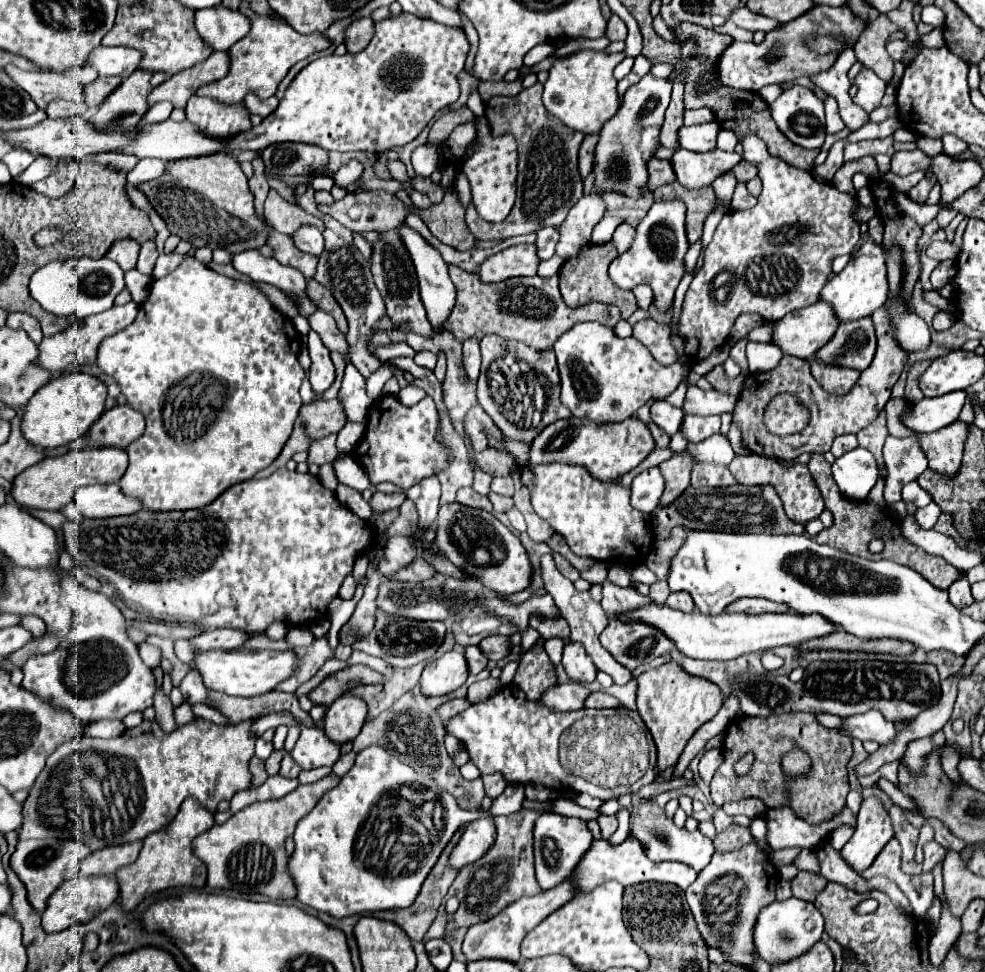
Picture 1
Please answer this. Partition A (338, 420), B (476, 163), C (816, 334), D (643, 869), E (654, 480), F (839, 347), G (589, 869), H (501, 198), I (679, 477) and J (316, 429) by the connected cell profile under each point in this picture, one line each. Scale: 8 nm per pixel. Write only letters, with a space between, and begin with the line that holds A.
A J
B H
C
D G
E
F
I

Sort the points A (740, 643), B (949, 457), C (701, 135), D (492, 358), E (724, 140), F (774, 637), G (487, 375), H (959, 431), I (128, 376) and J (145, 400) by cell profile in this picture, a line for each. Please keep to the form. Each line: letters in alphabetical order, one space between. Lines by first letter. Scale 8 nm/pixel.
A F
B H
C
D G
E
I J

